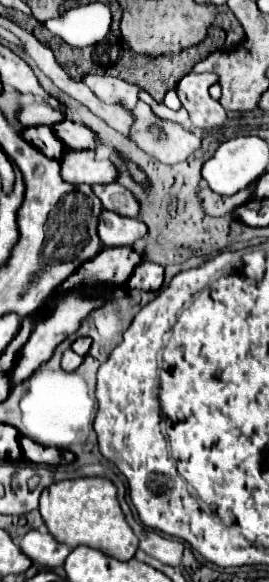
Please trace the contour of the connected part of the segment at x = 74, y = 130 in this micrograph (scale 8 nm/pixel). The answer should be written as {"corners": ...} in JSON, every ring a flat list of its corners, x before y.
{"corners":[[62,120,58,124,52,124,50,128,70,148,84,148,84,150,88,150,88,148,96,148,98,146,96,134,90,128,86,128,84,124]]}

